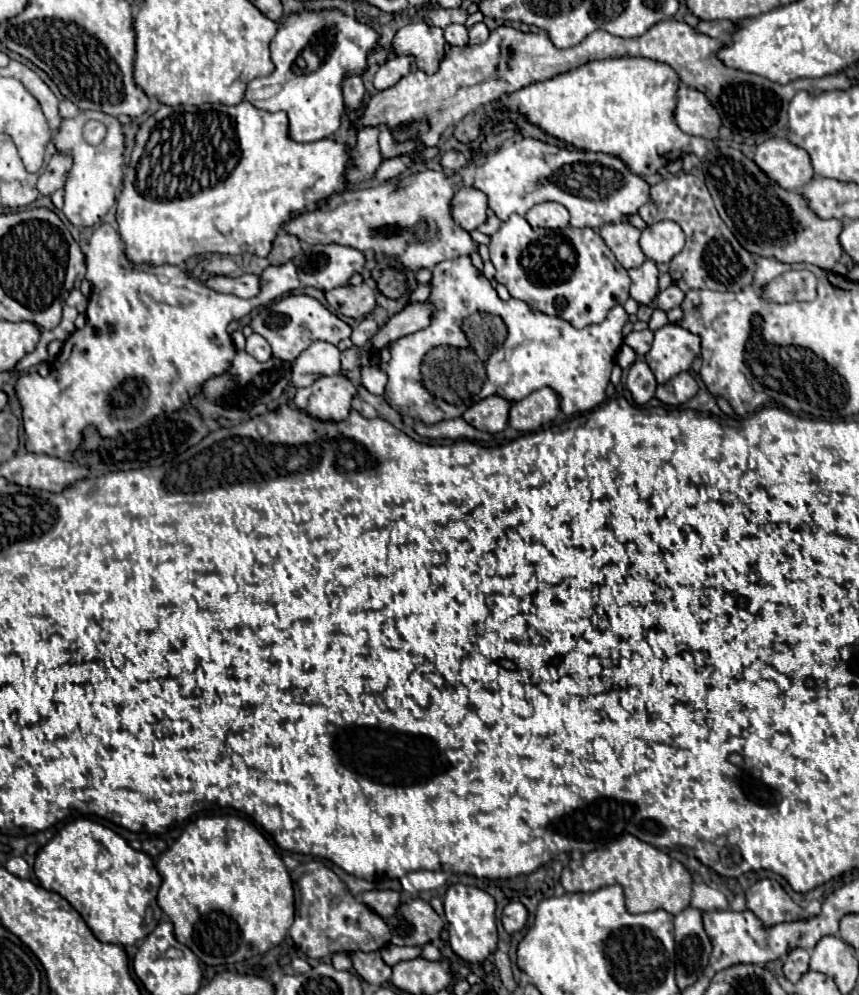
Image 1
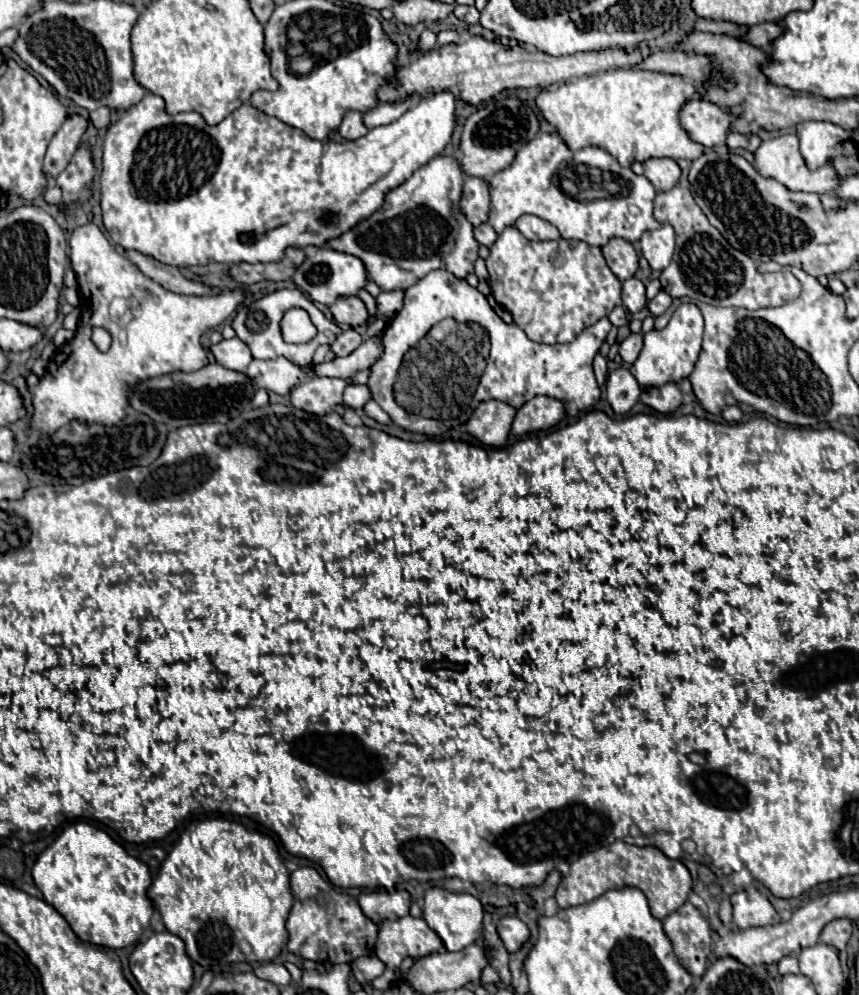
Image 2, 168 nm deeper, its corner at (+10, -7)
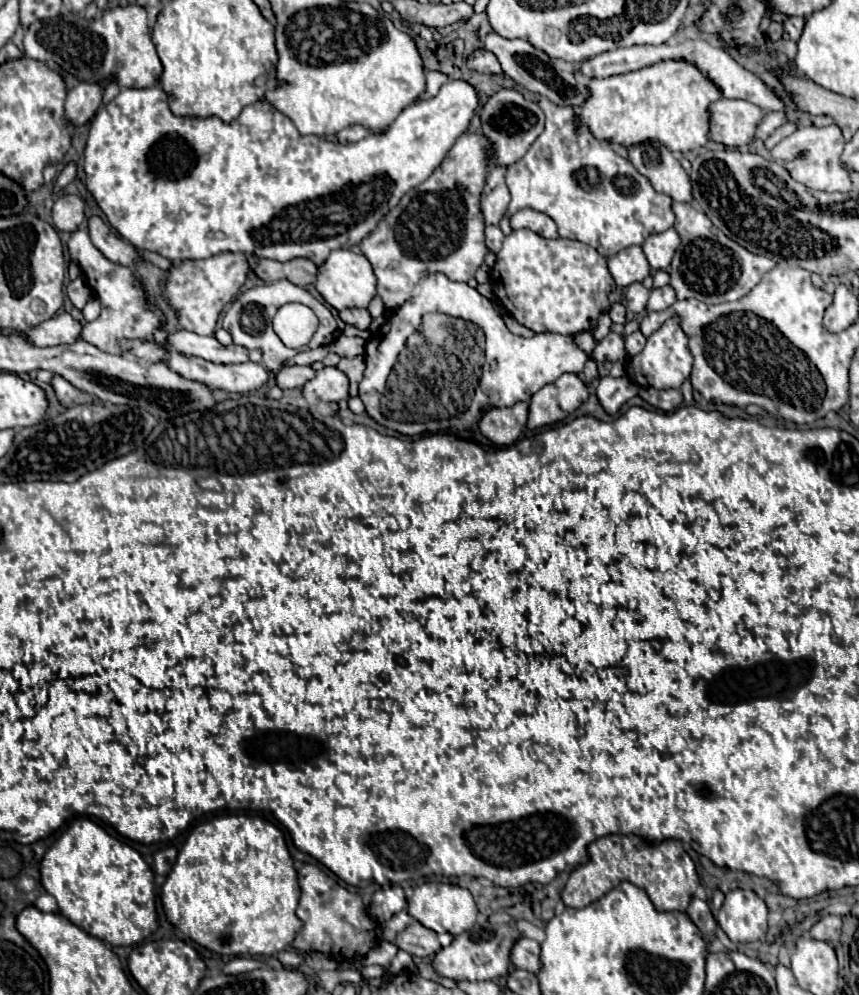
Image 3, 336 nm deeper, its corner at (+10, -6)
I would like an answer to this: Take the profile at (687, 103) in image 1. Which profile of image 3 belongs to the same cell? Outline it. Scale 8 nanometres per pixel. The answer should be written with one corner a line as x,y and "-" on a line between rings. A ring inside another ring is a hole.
720,99
712,103
712,139
730,145
730,147
744,147
756,139
756,127
760,125
764,111
740,99

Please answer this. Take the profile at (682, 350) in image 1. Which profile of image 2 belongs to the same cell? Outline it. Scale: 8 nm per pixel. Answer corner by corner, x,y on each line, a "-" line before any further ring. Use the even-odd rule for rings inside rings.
682,304
676,308
672,314
672,320
664,330
650,330
644,334
644,348
638,356
638,360
630,366
634,378
642,388
652,388
652,386
662,386
668,382
680,382
682,378
690,376
700,344
702,344
702,332
704,332
704,318
702,312
698,310
696,304

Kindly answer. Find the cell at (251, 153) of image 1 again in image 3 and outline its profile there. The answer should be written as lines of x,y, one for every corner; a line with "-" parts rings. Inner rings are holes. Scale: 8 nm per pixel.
448,81
440,87
438,95
426,101
420,101
412,107
406,107
390,125
390,129
384,135
366,135
358,143
350,145
340,145
340,143
330,143
324,141
316,135
300,135
298,129
292,125
292,121
274,109
268,101
256,101
248,107
242,109
238,119
232,123
224,123
218,117
208,117
208,119
198,119
198,117
176,117
170,111
168,105
168,95
162,87
148,87
148,89
120,89
118,97
114,97
108,105
96,111
96,115
90,119
90,129
88,129
88,141
84,149
84,173
86,173
86,187
104,211
106,219
110,225
124,237
128,239
136,249
140,251
154,251
160,253
162,257
170,261
184,261
184,259
206,259
210,255
216,255
220,251
240,251
246,255
256,255
256,257
266,257
266,259
276,259
276,261
290,261
296,257
306,257
314,261
318,267
324,265
328,259
330,251
346,247
352,249
356,247
362,239
366,239
378,221
398,205
400,197
408,193
410,189
418,187
422,181
426,181
432,171
446,159
448,151
452,149
454,141
470,127
470,121
478,109
478,91
466,83
466,81

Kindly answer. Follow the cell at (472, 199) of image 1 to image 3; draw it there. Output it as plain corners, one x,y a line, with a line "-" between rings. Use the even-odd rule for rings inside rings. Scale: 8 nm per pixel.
494,165
488,171
488,181
482,193
482,213
486,225
498,225
510,203
510,191
506,187
506,167

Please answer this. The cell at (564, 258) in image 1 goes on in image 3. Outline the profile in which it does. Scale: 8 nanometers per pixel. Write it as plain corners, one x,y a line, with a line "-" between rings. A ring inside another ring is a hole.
530,229
512,231
504,239
496,255
490,285
506,311
534,333
572,335
590,329
602,313
622,301
622,293
606,267
606,259
598,251
562,237
544,239

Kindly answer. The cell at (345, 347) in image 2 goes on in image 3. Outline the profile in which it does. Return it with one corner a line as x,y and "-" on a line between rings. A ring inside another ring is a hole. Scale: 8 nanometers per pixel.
340,335
330,345
330,349
336,355
340,355
340,357
356,357
356,355
364,355
364,345
366,345
366,341
362,337
346,337
346,335

